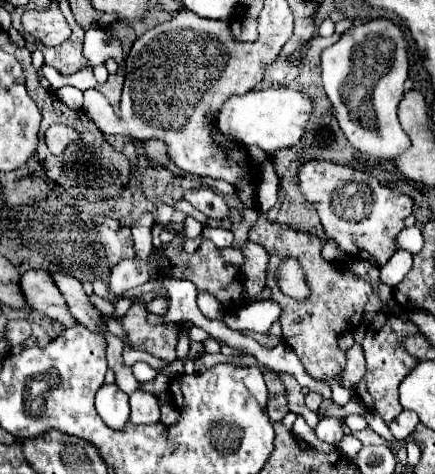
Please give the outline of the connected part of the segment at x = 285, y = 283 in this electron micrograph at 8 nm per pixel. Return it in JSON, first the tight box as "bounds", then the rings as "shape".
{"bounds":[277,259,309,299],"shape":[[[287,259],[283,263],[283,267],[279,269],[277,277],[279,277],[279,287],[283,289],[283,293],[287,293],[295,299],[305,299],[309,295],[303,271],[295,259]]]}

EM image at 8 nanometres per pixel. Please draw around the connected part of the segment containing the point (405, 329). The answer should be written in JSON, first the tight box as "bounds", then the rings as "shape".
{"bounds":[355,311,417,425],"shape":[[[379,311],[375,315],[373,323],[369,325],[369,329],[365,333],[367,373],[365,373],[363,381],[357,385],[355,393],[357,393],[357,397],[363,401],[363,405],[369,411],[375,411],[375,413],[379,413],[383,417],[385,425],[389,425],[401,413],[397,387],[399,387],[401,379],[409,373],[409,369],[413,369],[417,365],[417,359],[411,357],[405,351],[405,347],[401,345],[401,339],[405,335],[411,335],[411,333],[417,333],[417,327],[413,323],[403,323],[397,315],[385,313],[385,311]]]}

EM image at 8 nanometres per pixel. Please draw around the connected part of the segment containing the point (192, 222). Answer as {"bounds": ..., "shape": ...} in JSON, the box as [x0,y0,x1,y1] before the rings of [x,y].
{"bounds":[183,217,203,239],"shape":[[[187,217],[183,222],[183,233],[188,239],[199,237],[203,231],[203,225],[195,217]]]}

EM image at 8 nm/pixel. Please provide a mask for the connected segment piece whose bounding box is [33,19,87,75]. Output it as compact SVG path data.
M71 19L69 25L73 29L69 41L57 45L57 47L45 47L39 41L33 41L37 45L37 49L43 53L45 63L55 67L63 75L71 75L71 73L77 73L87 67L87 59L83 55L83 29L75 23L75 19Z

